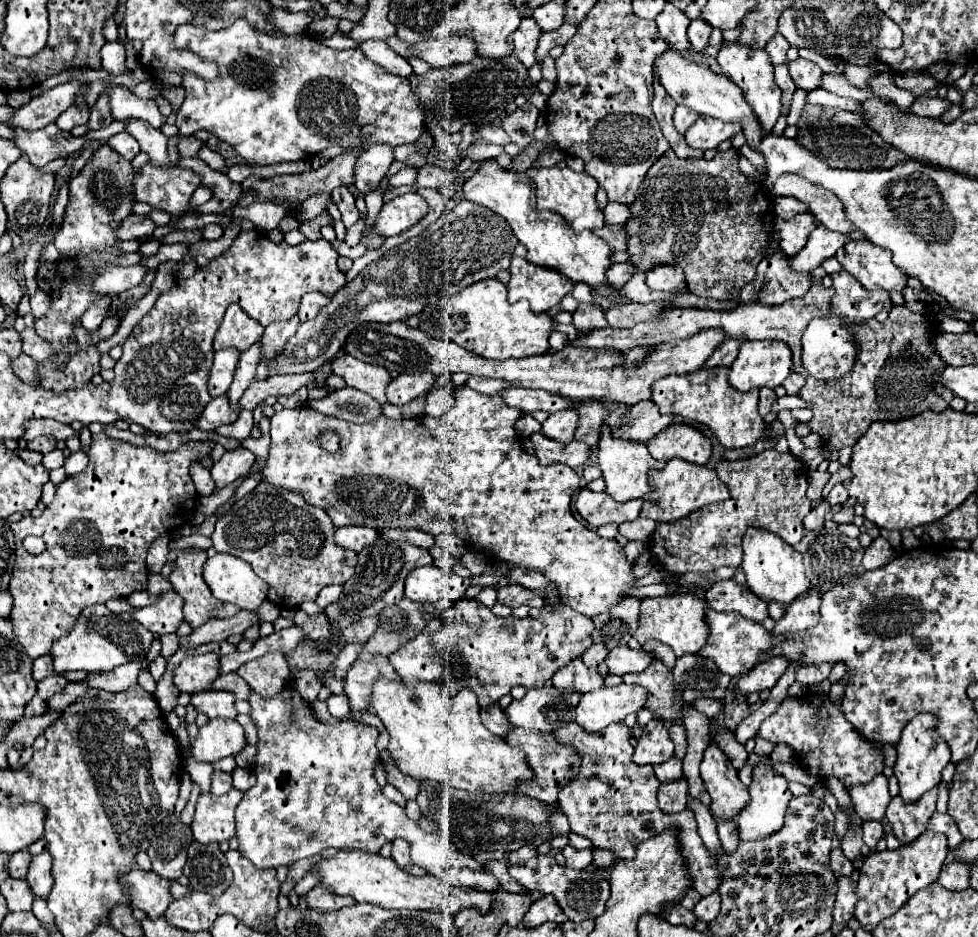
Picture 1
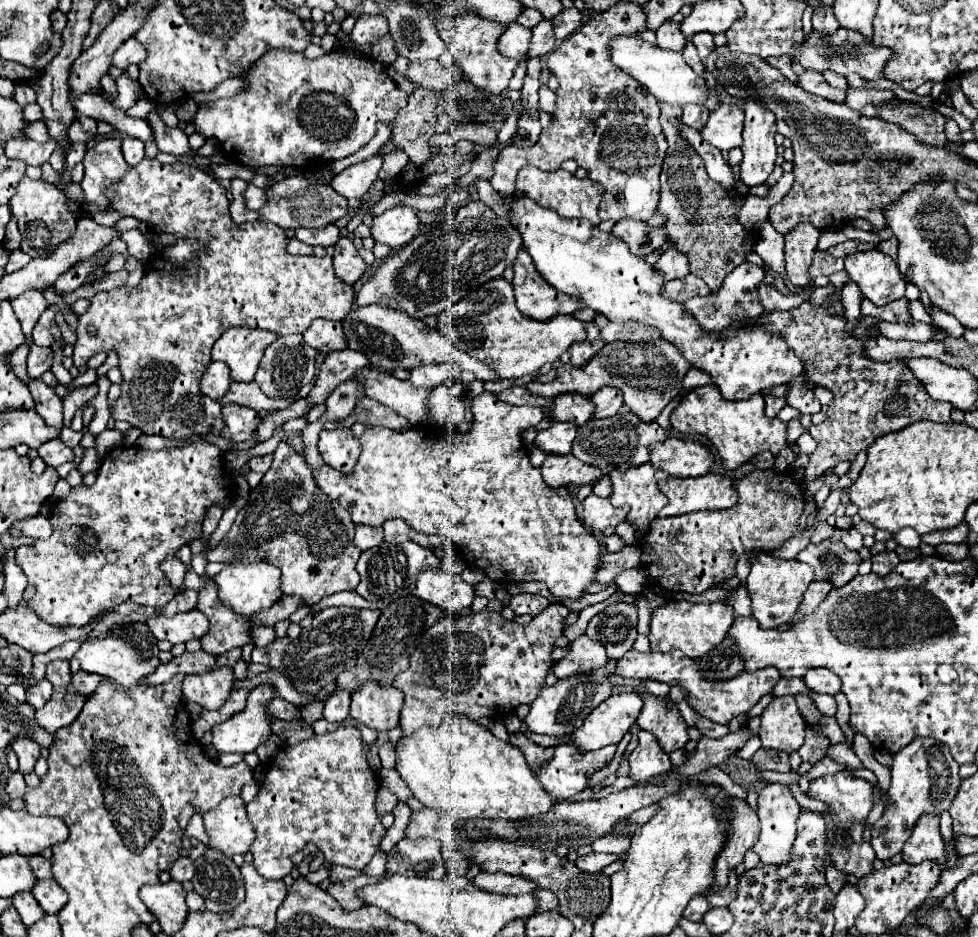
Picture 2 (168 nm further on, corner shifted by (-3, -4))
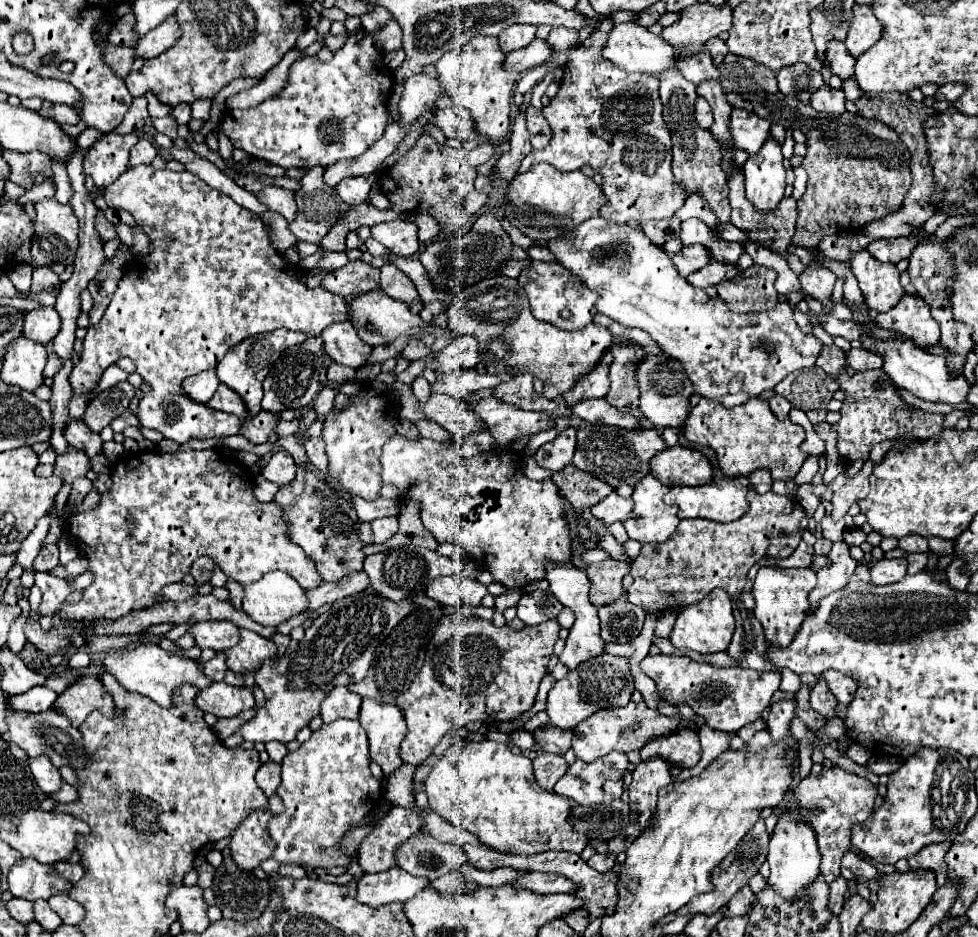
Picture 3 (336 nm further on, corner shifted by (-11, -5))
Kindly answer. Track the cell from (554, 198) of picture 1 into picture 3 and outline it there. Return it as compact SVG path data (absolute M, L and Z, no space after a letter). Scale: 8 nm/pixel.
M542 162L532 166L528 172L518 174L512 184L512 208L508 208L508 220L520 228L528 238L542 242L560 236L568 228L576 228L588 218L598 216L600 208L608 202L604 192L594 184L592 178L584 176L580 170L574 172L558 172L550 164Z

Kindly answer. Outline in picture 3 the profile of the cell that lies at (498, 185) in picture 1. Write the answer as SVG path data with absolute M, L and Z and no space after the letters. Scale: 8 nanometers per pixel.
M592 218L570 230L568 234L548 240L546 248L554 254L554 260L558 264L578 276L590 290L600 294L596 302L600 314L610 316L622 326L648 332L668 356L684 364L694 392L702 394L704 398L718 400L726 408L746 404L750 398L760 396L764 390L772 390L788 374L816 366L822 342L798 328L788 302L778 302L778 306L768 312L734 314L726 308L724 300L708 298L704 290L694 288L684 278L680 278L670 256L662 248L654 246L640 230L632 230L626 224L616 224L604 218Z

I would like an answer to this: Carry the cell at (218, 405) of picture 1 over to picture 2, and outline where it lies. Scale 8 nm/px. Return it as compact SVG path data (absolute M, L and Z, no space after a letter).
M226 405L226 407L222 407L222 415L224 415L222 437L236 441L236 443L252 439L254 431L260 425L260 415L248 407Z

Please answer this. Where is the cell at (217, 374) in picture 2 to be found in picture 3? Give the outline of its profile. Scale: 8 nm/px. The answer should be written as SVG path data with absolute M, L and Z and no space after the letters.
M206 370L206 372L200 372L200 374L184 380L184 392L188 392L188 396L192 396L192 400L196 400L196 402L208 402L220 384L222 382L216 376L216 372Z

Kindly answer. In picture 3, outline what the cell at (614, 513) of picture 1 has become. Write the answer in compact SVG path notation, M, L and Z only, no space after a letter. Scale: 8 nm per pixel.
M610 494L602 502L594 504L590 510L592 510L592 514L596 518L604 520L606 524L624 522L624 520L632 518L632 500L620 498L618 494Z

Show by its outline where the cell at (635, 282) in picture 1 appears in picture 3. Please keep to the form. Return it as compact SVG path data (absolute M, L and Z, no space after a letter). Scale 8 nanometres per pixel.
M708 264L704 266L700 272L694 272L692 276L688 276L686 280L692 284L692 286L698 286L698 288L708 288L708 286L716 286L724 280L730 280L732 276L738 274L738 268L734 266L726 266L726 264Z

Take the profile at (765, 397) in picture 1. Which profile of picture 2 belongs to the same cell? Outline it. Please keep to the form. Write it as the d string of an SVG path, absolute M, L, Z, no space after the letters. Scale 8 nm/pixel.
M768 395L768 397L766 397L766 415L768 415L768 417L776 417L778 411L780 411L784 405L786 405L786 399Z

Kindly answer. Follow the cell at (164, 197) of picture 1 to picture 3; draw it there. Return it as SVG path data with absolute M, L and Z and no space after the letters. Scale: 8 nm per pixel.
M140 164L120 174L120 178L110 184L102 196L110 208L126 210L134 216L152 240L154 250L148 256L130 262L128 272L120 280L100 324L88 326L84 352L70 374L70 384L76 392L88 392L96 388L96 380L100 380L102 372L110 364L122 356L132 358L136 372L146 384L150 384L150 390L140 398L136 414L140 426L158 430L178 444L192 438L222 438L236 434L240 428L238 416L190 400L182 390L182 382L202 370L216 368L218 360L224 358L224 352L248 336L286 328L312 338L320 336L328 324L350 318L348 300L344 296L332 294L322 286L310 290L302 282L300 270L287 263L272 246L270 234L260 218L238 206L224 192L210 188L188 170L172 172L156 170L152 164Z

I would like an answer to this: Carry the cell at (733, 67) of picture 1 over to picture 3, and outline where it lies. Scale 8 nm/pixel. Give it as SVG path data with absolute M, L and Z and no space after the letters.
M772 136L758 154L752 154L742 166L746 176L746 198L760 212L772 212L786 186L786 170L782 166L782 146Z

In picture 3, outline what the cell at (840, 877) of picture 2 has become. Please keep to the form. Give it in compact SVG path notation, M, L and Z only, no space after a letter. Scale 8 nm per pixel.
M838 878L830 884L830 902L828 902L828 908L832 908L834 914L840 914L840 908L842 908L842 902L844 902L844 892L846 892L846 878Z

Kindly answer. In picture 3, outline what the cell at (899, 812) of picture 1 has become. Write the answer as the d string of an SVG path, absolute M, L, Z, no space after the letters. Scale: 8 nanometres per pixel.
M938 842L938 844L928 844L924 846L918 854L914 854L908 862L910 862L910 868L912 870L932 870L936 874L936 880L938 880L938 886L946 882L948 878L948 866L944 862L944 854L948 852L950 844L946 842Z

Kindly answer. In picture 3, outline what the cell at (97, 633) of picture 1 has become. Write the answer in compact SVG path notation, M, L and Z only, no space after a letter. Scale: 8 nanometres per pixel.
M140 642L134 648L126 648L126 650L110 650L104 652L102 658L102 666L116 678L120 680L120 684L136 694L148 696L150 700L154 700L160 706L172 706L172 690L184 682L190 682L198 688L206 688L210 684L210 680L200 672L200 664L182 656L176 656L172 652L162 650L158 644L154 642Z

